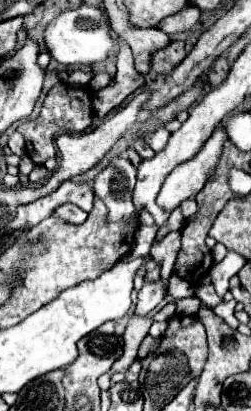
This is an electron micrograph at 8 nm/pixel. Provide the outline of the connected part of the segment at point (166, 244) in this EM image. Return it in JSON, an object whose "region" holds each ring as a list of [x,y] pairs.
{"region":[[[179,231],[169,233],[161,241],[154,240],[151,246],[151,259],[153,261],[159,259],[159,263],[161,263],[161,279],[165,284],[165,296],[168,294],[169,281],[180,246],[181,233]]]}

